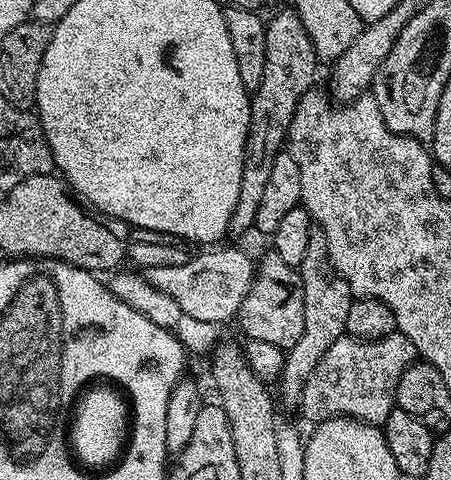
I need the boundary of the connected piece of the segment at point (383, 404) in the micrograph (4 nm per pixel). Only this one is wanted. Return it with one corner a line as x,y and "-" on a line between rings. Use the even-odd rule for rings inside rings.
397,329
389,337
377,341
361,341
350,337
338,339
333,345
329,345
329,353
321,357
317,369
313,369
313,377
309,377
303,390
301,412
303,411
305,418
315,419
314,421
345,415
349,419
359,419
362,423
382,425
397,406
395,394
405,369
416,362
416,359
413,341
409,341
409,337
405,337

